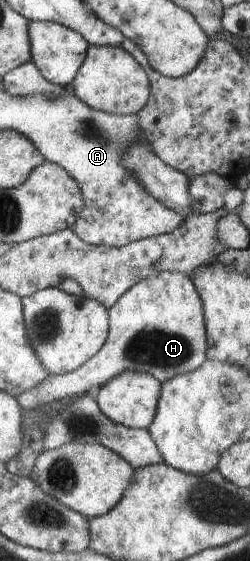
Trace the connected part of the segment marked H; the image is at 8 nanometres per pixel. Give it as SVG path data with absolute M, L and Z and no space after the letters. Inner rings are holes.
M162 271L135 284L109 308L110 332L98 354L77 371L49 376L44 383L17 396L26 411L74 395L86 395L128 371L150 373L160 382L195 371L208 358L205 312L193 278L183 272Z

